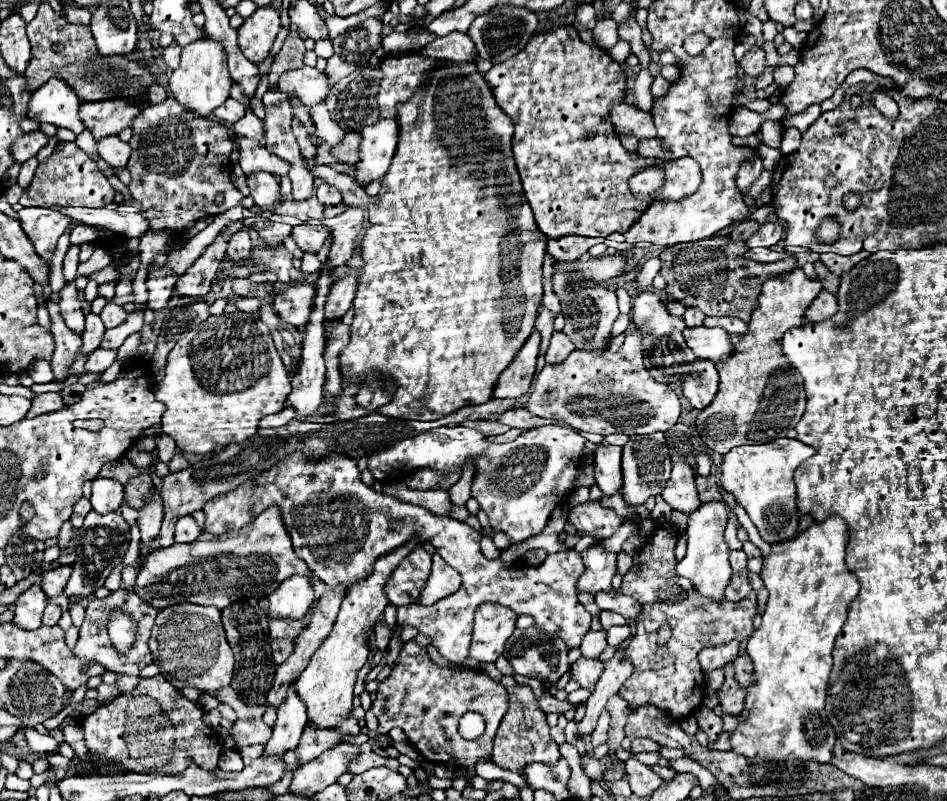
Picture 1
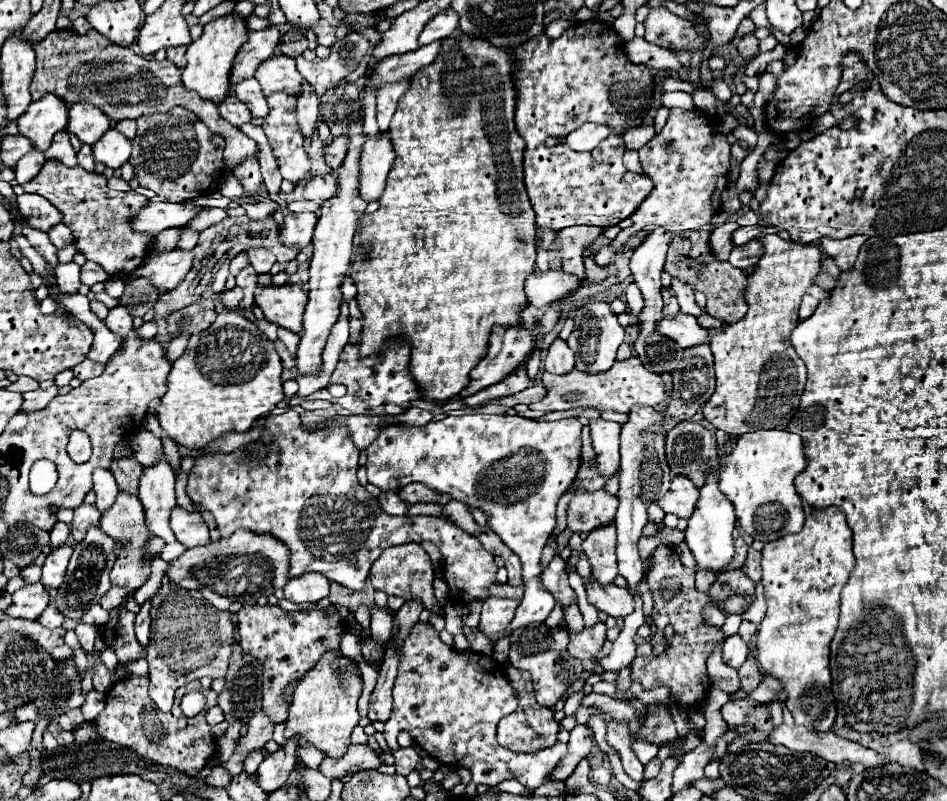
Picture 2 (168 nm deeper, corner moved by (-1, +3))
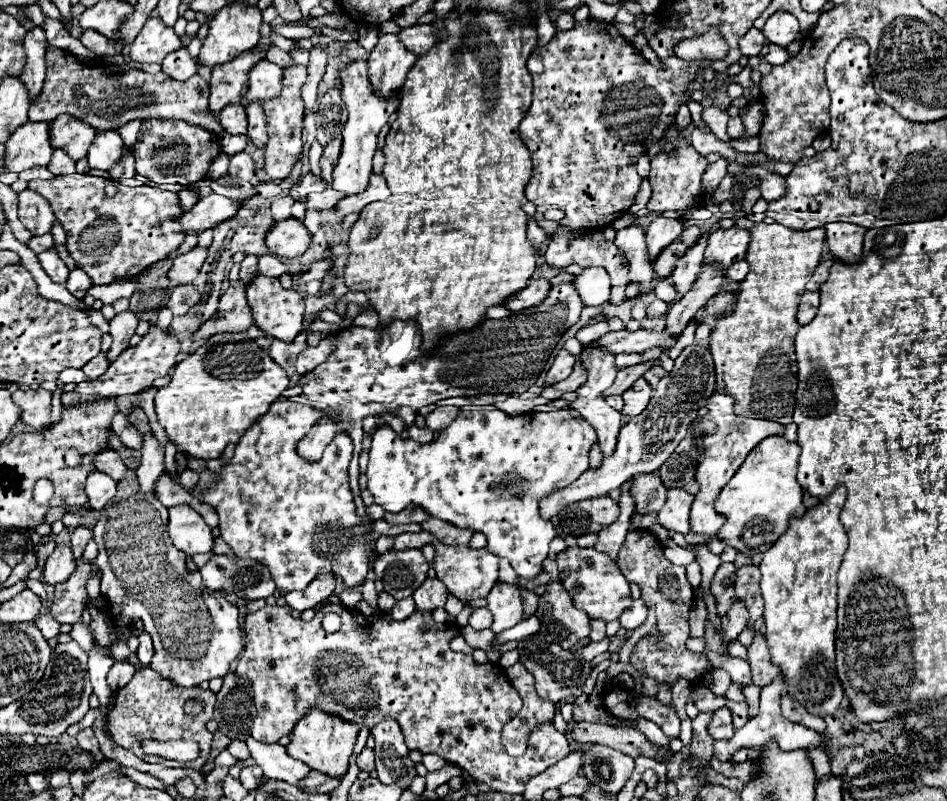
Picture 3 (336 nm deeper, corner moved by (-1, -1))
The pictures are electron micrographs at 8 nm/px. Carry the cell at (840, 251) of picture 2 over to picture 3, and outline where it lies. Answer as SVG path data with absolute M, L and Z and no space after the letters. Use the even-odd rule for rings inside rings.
M829 223L825 225L827 245L835 259L843 263L857 263L863 251L863 235L867 229L851 223Z

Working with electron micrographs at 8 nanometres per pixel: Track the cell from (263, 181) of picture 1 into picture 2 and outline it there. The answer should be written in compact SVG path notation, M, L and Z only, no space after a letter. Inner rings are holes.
M257 157L243 159L243 161L233 169L233 175L239 179L239 183L243 185L245 191L257 191L257 189L261 187L261 183L263 183Z

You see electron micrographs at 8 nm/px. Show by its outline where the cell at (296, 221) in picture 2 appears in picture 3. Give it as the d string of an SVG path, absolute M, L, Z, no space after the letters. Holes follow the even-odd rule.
M287 217L275 223L267 235L267 247L273 255L279 257L299 257L311 243L311 233L301 219Z

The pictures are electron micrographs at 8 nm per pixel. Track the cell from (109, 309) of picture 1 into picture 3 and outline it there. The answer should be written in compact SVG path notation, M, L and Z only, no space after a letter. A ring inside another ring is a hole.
M123 311L123 313L117 313L109 325L111 325L111 337L113 337L113 345L109 349L109 361L113 361L123 349L129 347L129 339L131 335L135 333L137 329L137 317L133 311Z

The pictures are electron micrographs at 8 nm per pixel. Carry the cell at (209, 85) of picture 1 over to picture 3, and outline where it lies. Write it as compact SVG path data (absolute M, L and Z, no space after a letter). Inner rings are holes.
M239 1L225 5L223 9L217 11L217 15L209 23L209 35L203 41L197 63L203 65L203 67L213 69L215 65L227 63L231 59L235 59L237 55L241 55L243 51L253 49L257 45L259 37L261 37L261 33L259 33L261 23L263 23L261 21L261 11L257 7L249 7L249 5L243 5Z

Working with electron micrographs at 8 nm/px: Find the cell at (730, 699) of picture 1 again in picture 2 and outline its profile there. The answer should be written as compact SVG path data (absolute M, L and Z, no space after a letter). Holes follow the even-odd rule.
M753 655L747 657L747 663L741 665L739 669L739 677L741 677L741 687L745 693L751 693L761 681L759 681L759 675L761 675L761 681L763 681L763 673L759 673L759 665L757 661L753 659Z

